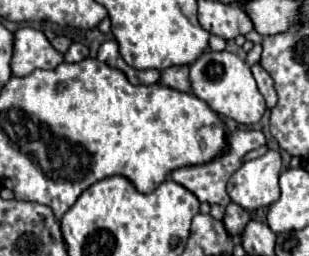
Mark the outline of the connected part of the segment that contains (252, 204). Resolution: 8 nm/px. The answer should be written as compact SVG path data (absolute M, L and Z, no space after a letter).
M267 150L263 156L241 164L229 178L227 192L247 212L271 206L279 198L279 174L281 156L275 150Z

